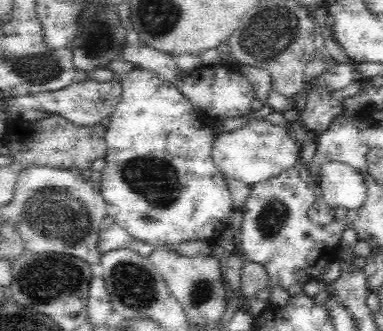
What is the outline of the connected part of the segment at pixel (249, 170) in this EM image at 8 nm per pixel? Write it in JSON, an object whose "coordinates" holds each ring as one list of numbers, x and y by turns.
{"coordinates":[[250,122,238,130,228,130,217,137,211,148,211,155,221,173,244,180,251,185,260,179,272,178,287,166,298,166,301,149,288,127,270,122]]}

